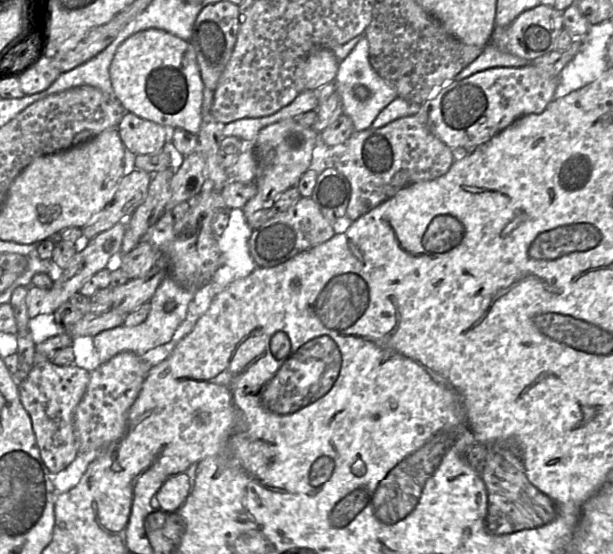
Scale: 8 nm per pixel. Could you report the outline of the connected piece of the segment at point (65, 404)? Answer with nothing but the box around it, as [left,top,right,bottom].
[18,361,90,474]

